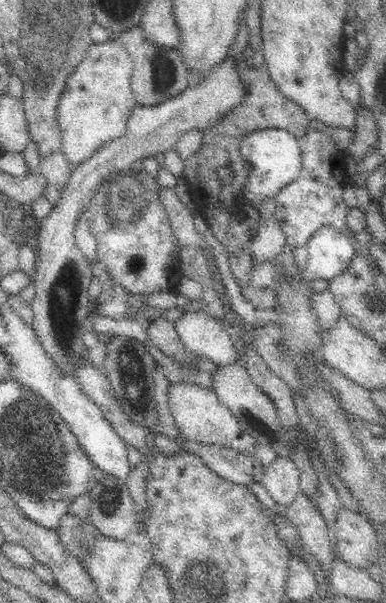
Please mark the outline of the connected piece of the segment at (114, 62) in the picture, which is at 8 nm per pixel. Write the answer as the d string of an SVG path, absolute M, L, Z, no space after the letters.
M107 42L90 45L86 59L70 72L56 112L61 134L59 151L72 166L89 161L98 151L126 135L128 119L131 117L132 109L136 106L131 90L132 66L130 56L121 43Z

